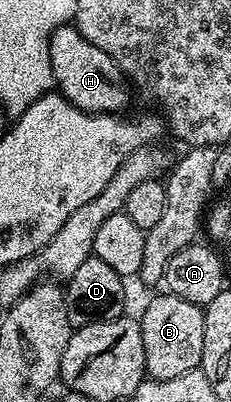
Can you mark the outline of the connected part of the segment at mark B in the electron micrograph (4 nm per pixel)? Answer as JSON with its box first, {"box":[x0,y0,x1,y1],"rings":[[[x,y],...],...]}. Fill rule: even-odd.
{"box":[140,291,205,381],"rings":[[[162,291],[159,297],[147,303],[140,316],[147,378],[156,381],[176,379],[176,375],[195,372],[201,366],[205,318],[203,306],[188,303],[188,299],[180,299],[169,291]]]}

